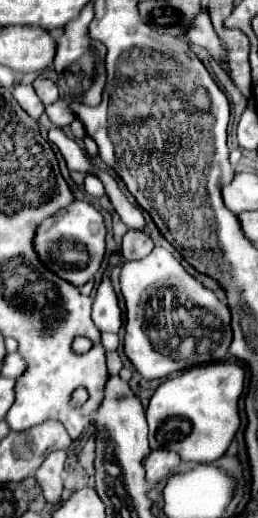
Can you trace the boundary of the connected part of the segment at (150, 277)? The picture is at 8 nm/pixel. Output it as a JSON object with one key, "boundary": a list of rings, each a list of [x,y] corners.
{"boundary":[[[155,248],[145,260],[123,262],[119,280],[127,308],[123,352],[143,378],[157,380],[197,364],[219,362],[227,358],[227,350],[231,344],[231,314],[227,304],[219,302],[211,290],[207,290],[201,282],[189,276],[187,270],[175,260],[175,256],[169,250]]]}

